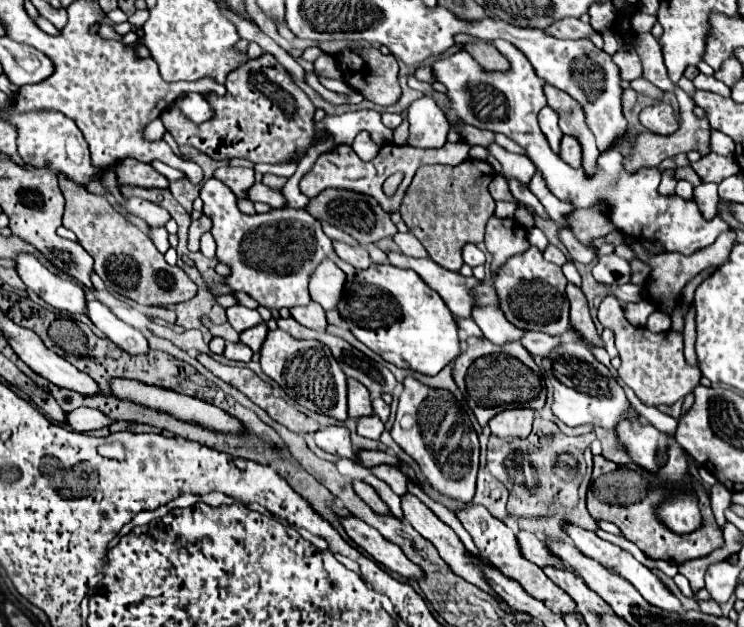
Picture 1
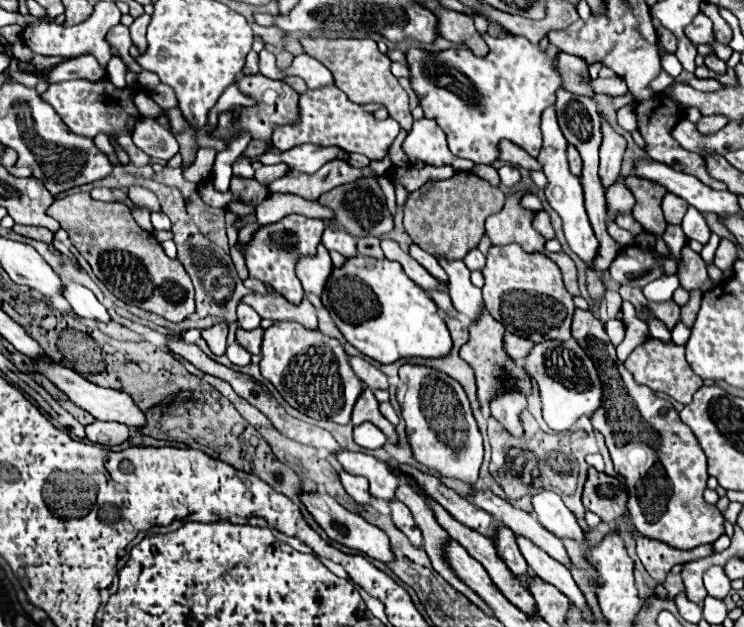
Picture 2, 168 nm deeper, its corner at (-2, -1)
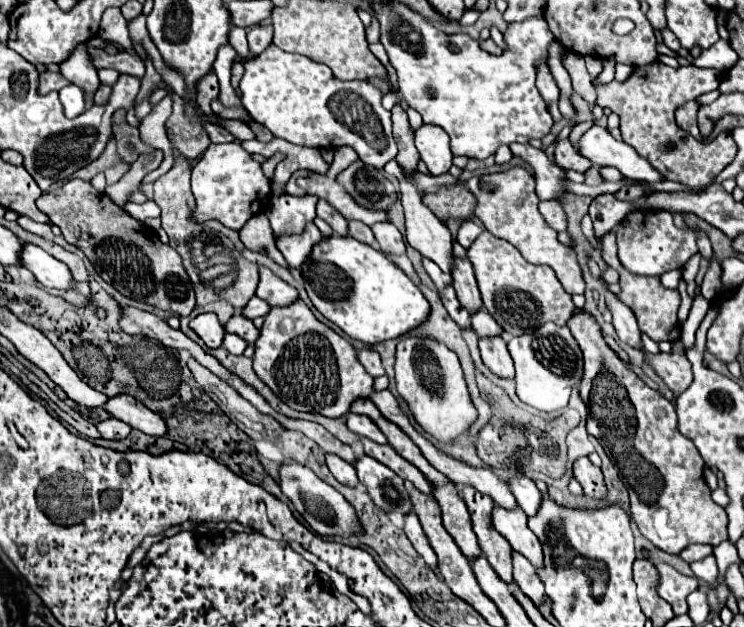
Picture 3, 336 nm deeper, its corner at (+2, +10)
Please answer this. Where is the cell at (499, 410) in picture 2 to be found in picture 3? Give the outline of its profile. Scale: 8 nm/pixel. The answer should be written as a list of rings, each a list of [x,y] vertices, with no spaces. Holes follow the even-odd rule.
[[[484,338],[480,340],[480,354],[484,366],[498,378],[512,378],[514,364],[504,338]]]

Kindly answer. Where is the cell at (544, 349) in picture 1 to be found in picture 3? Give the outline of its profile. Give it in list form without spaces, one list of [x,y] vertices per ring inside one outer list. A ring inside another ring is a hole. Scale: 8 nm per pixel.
[[[484,310],[472,314],[472,328],[478,334],[478,338],[504,336],[504,330],[500,328],[500,324],[496,324],[496,320],[492,320],[492,316],[488,316],[488,312]]]

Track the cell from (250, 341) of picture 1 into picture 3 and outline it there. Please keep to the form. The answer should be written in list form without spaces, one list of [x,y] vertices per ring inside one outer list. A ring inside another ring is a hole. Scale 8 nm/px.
[[[236,312],[228,322],[226,322],[226,332],[232,332],[232,334],[238,334],[240,338],[244,338],[248,344],[254,344],[258,340],[258,328],[254,326],[252,320],[244,318],[240,312]]]

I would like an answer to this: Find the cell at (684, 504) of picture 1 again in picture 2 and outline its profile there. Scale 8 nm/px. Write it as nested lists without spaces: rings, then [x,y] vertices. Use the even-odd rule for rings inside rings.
[[[576,309],[572,337],[594,361],[602,381],[602,405],[590,415],[590,421],[592,427],[604,435],[614,469],[626,483],[628,511],[636,531],[642,537],[662,541],[682,551],[712,545],[724,535],[724,517],[716,505],[708,505],[702,497],[708,481],[706,455],[692,431],[680,421],[670,401],[634,383],[632,373],[620,367],[614,345],[602,323],[590,311]]]

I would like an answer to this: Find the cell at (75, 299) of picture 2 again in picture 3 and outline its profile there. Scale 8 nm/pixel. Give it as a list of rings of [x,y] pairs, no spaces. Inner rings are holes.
[[[24,244],[22,266],[28,268],[44,288],[74,290],[76,280],[70,268],[34,244]]]

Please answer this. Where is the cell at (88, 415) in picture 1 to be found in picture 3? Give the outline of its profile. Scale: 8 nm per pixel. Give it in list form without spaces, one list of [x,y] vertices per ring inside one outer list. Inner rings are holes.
[[[108,418],[108,420],[102,420],[96,424],[98,432],[102,438],[108,438],[108,440],[122,440],[130,434],[130,426],[124,424],[122,420],[116,420],[116,418]]]

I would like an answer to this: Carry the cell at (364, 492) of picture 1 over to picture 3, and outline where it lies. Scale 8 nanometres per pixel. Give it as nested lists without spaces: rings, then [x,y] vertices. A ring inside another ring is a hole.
[[[326,454],[326,464],[330,468],[330,472],[334,474],[334,478],[338,482],[342,482],[344,486],[350,486],[350,488],[356,488],[360,482],[358,482],[358,476],[356,476],[356,468],[352,464],[348,464],[346,460],[334,456],[334,454]]]

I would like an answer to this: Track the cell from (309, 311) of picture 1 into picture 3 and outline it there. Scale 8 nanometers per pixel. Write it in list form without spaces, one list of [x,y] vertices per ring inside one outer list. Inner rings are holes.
[[[260,268],[260,284],[256,288],[256,296],[268,302],[270,306],[288,306],[300,298],[296,288],[282,282],[268,268]]]

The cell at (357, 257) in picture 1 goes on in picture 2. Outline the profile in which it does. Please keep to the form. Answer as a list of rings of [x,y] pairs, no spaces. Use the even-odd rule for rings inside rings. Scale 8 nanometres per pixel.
[[[326,225],[324,235],[322,235],[322,245],[324,245],[328,251],[338,251],[338,253],[342,253],[344,257],[356,255],[356,237],[352,237],[352,235],[350,235],[348,231],[344,231],[342,227],[330,229],[330,227]]]

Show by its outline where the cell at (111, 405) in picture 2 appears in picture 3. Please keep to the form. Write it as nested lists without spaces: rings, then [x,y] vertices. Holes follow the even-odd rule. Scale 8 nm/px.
[[[116,394],[116,396],[108,398],[104,404],[104,410],[112,418],[118,418],[144,434],[150,434],[150,436],[164,436],[166,434],[164,420],[156,412],[148,410],[142,402],[138,402],[130,394]]]

